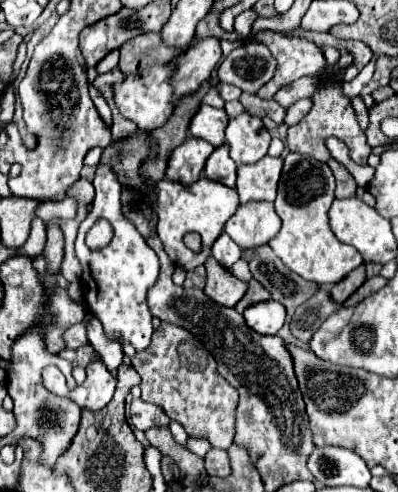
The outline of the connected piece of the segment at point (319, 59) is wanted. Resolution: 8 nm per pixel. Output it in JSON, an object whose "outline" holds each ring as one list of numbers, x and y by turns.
{"outline":[[258,33,258,39,268,45,272,55,278,61,274,77,258,91,258,97,272,99,274,93,300,77,316,75,326,67,326,59,322,49,318,49,314,43,300,39,300,37,284,37,280,33]]}

